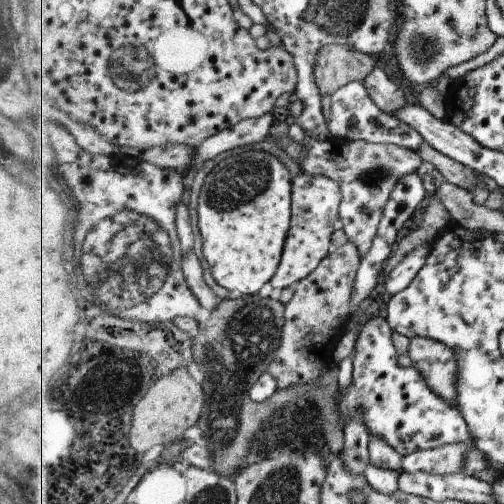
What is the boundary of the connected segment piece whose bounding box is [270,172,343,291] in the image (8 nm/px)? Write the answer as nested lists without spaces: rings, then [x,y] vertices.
[[[302,173],[294,178],[293,182],[293,216],[289,239],[285,240],[285,249],[282,255],[282,264],[278,272],[270,281],[273,288],[282,291],[292,287],[295,283],[307,279],[323,263],[325,256],[334,249],[331,244],[333,232],[339,226],[339,208],[343,201],[342,189],[335,180],[327,176],[311,176]]]

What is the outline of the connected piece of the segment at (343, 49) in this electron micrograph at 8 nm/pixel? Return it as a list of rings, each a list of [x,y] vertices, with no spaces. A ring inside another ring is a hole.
[[[334,44],[327,45],[325,47],[325,52],[319,52],[319,64],[321,66],[329,66],[331,64],[335,69],[337,76],[315,76],[317,78],[317,84],[319,84],[319,91],[322,96],[331,96],[343,88],[347,84],[354,81],[365,81],[365,78],[373,72],[375,67],[375,58],[373,56],[360,52],[356,50],[353,46],[344,44]]]

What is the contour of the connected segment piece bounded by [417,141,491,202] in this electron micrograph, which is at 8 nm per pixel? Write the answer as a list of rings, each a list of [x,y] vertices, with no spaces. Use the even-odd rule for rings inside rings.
[[[426,141],[423,142],[423,146],[417,150],[417,153],[422,157],[422,161],[428,161],[431,162],[431,164],[435,164],[437,170],[443,174],[443,177],[450,184],[467,189],[471,193],[473,192],[473,188],[477,188],[475,198],[479,198],[479,202],[487,200],[491,191],[488,191],[485,188],[481,174],[478,174],[477,171],[472,170],[470,167],[465,166],[465,164],[462,164],[445,154],[442,154]]]

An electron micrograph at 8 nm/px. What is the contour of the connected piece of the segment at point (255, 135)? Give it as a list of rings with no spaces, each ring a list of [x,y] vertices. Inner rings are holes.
[[[267,113],[261,119],[247,119],[239,122],[211,139],[205,140],[199,147],[195,147],[195,162],[207,162],[217,158],[219,154],[243,146],[253,146],[269,138],[269,130],[273,126],[275,116]]]

